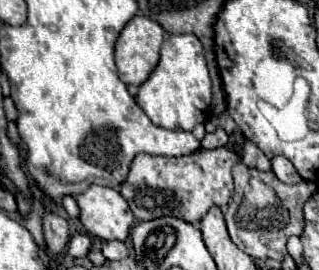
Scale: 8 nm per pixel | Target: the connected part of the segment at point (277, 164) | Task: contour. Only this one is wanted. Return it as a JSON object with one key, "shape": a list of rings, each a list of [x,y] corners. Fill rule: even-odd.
{"shape":[[[275,155],[275,157],[271,159],[271,165],[273,165],[273,173],[275,173],[277,179],[281,179],[283,183],[293,185],[293,183],[299,183],[299,181],[301,181],[299,173],[295,171],[293,163],[291,163],[287,157],[283,157],[283,155]]]}

